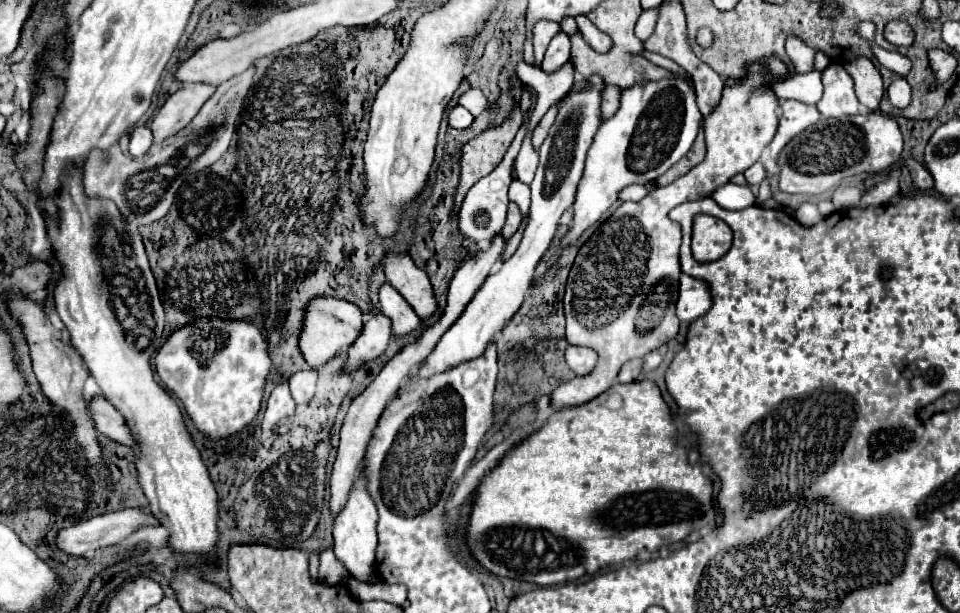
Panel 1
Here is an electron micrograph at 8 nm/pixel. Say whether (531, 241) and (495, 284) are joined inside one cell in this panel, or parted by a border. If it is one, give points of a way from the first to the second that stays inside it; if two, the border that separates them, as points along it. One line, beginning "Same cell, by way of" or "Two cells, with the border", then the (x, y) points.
Same cell, by way of (520, 270)

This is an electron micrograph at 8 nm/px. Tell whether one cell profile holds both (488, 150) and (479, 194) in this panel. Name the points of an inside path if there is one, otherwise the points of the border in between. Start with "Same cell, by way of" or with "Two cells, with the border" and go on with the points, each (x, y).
Two cells, with the border (457, 210), (461, 207), (464, 197), (473, 187), (473, 184), (476, 184), (480, 179), (483, 179), (496, 169), (523, 124)

